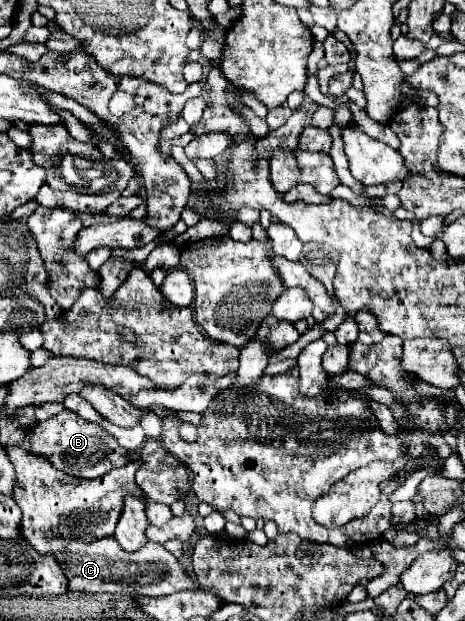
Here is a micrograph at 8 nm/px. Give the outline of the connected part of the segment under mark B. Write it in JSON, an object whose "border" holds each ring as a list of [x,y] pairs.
{"border":[[[61,411],[51,419],[37,423],[31,429],[31,451],[49,457],[55,469],[83,479],[101,477],[107,471],[115,467],[123,467],[129,461],[127,451],[117,441],[113,441],[107,433],[103,433],[99,425],[85,421],[77,413],[69,413],[69,411]]]}

